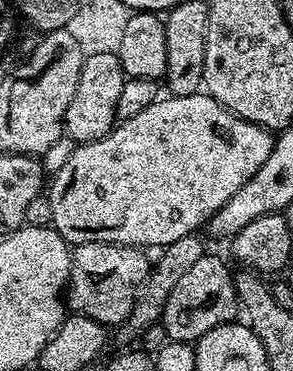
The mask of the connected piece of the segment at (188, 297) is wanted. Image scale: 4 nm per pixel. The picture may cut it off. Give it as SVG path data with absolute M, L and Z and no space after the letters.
M203 254L192 262L188 274L172 286L172 294L168 294L168 302L162 311L160 328L171 340L193 342L199 340L208 330L218 324L228 324L240 312L240 301L234 291L234 278L231 269L226 269L214 256Z

